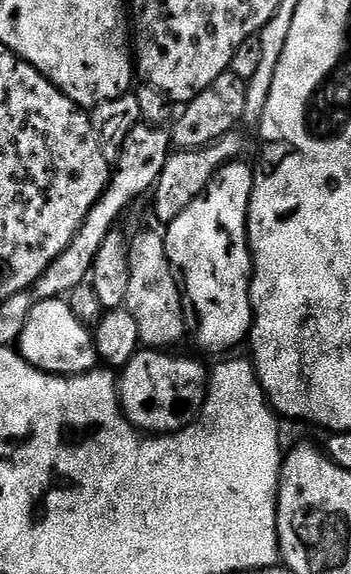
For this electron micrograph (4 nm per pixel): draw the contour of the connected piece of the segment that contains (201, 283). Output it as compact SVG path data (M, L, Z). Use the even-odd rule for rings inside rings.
M245 160L229 161L208 183L208 187L176 219L165 226L164 236L170 262L180 274L185 296L198 312L198 341L210 353L222 353L245 342L254 326L254 312L250 302L250 275L254 271L254 260L250 257L250 241L246 237L246 220L250 196L254 186L254 169L245 165Z

